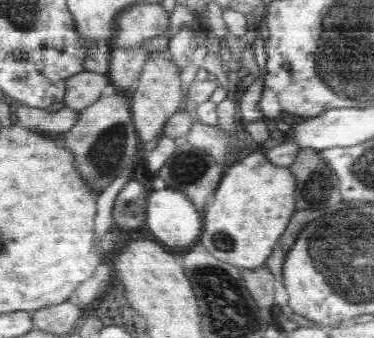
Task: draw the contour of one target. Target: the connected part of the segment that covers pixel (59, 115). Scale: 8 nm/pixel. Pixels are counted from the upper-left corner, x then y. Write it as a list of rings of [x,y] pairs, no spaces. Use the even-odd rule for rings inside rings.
[[[26,104],[17,111],[20,125],[36,129],[38,132],[53,131],[54,133],[69,132],[79,120],[81,112],[64,107],[57,112],[46,111],[46,108],[37,108]]]

